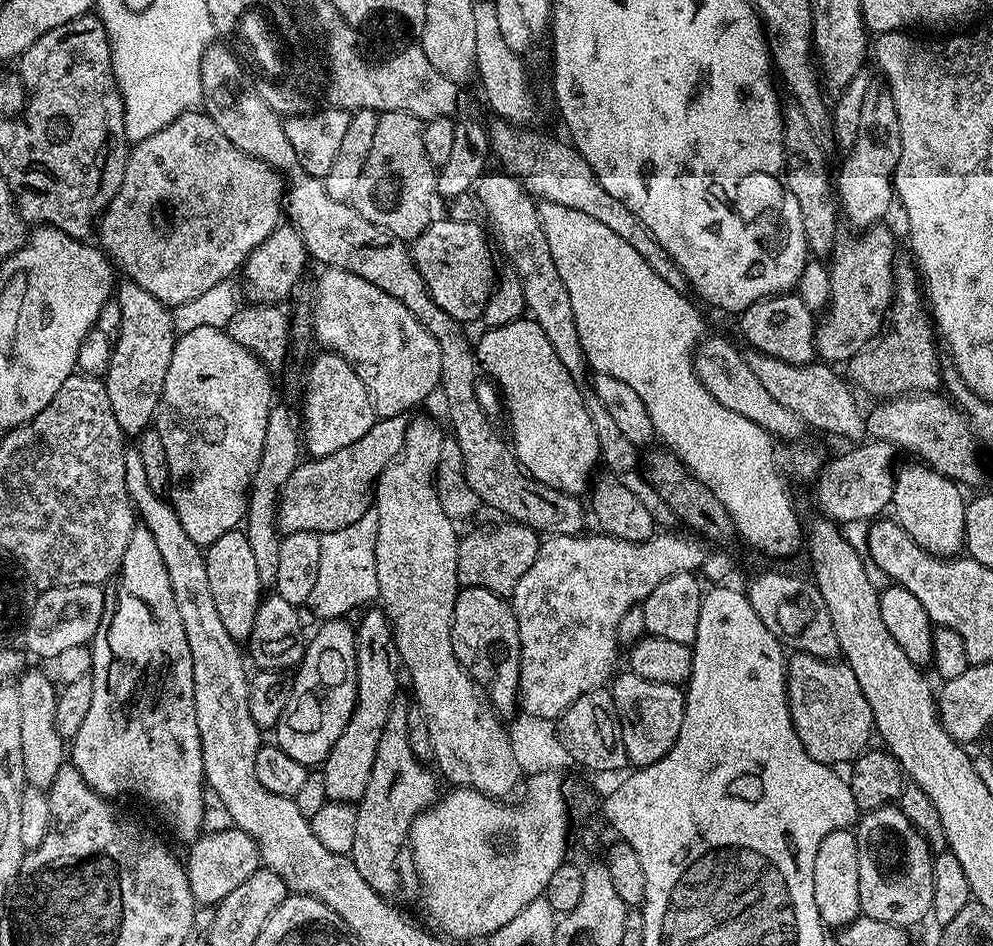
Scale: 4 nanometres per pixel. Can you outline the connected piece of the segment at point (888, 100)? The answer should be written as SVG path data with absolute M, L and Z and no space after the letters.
M883 83L872 84L864 92L860 105L855 109L859 115L857 137L854 138L852 148L847 149L844 161L840 164L840 173L834 176L834 191L838 201L839 211L853 224L853 229L868 230L873 225L883 221L888 207L894 204L894 177L896 163L900 157L900 131L898 130L898 116L894 110L892 91Z

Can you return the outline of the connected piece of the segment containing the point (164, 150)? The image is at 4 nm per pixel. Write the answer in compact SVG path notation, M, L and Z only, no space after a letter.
M207 111L182 112L178 118L174 118L174 122L170 122L170 126L158 130L158 134L150 134L150 138L135 141L131 145L122 184L118 186L118 192L109 201L107 208L100 213L98 244L109 261L119 271L121 268L127 279L142 286L142 290L146 290L146 294L154 294L154 298L158 298L158 302L169 306L185 304L190 302L190 298L198 298L198 294L206 294L206 290L210 290L210 286L218 286L218 282L229 279L233 275L231 272L235 268L237 271L253 249L257 248L278 227L282 220L282 197L285 192L286 188L282 183L280 173L269 164L263 164L260 160L255 160L253 156L248 156L242 150L238 150L238 146L234 146L234 142L230 142L230 138L226 138L226 134L222 134L222 130L218 130L218 126L212 121L211 115Z

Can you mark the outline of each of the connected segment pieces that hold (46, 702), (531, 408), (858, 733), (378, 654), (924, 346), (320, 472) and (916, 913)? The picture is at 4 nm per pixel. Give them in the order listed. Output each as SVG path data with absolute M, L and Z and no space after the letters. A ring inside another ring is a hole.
M35 666L29 667L20 675L21 684L15 687L18 694L18 706L22 713L24 779L31 787L41 790L47 790L51 786L58 770L62 770L66 762L66 740L58 734L58 726L54 726L58 688L53 677L47 671L45 672L39 672Z
M521 318L506 326L488 328L485 333L474 344L476 363L482 369L483 375L485 372L490 379L496 380L501 394L504 395L504 404L508 407L508 424L512 427L510 447L516 453L516 461L540 484L557 488L574 497L579 497L580 492L587 493L590 477L597 471L596 464L598 468L600 451L598 434L594 434L594 422L590 422L590 414L584 405L581 385L576 384L566 366L558 362L558 354L554 354L550 338L542 334L542 326L538 326L535 320Z
M792 652L788 662L788 709L794 730L810 758L833 766L847 765L869 747L874 725L870 702L854 678L854 670L839 659L823 660ZM868 744L868 745L867 745Z
M372 606L364 613L360 624L355 625L356 705L346 730L342 730L342 738L334 742L322 765L326 794L329 801L337 804L355 805L364 796L366 782L370 782L370 770L374 770L374 754L378 750L378 738L382 738L382 726L386 726L388 712L401 691L402 665L394 629L383 607Z
M897 259L893 274L893 298L891 308L888 309L886 327L867 348L847 361L847 379L861 393L864 391L872 396L880 396L876 398L936 392L942 384L942 363L936 353L936 344L938 348L938 336L922 295L918 270L911 259Z
M389 416L377 419L376 425L358 442L350 442L350 446L342 446L342 450L334 450L334 454L305 459L296 465L290 478L286 478L284 489L280 491L280 505L276 508L276 526L281 533L315 532L323 534L330 531L340 531L366 515L374 504L376 480L383 474L384 467L392 463L403 453L404 435L408 429L409 417Z
M896 806L865 811L859 817L854 831L858 842L858 898L861 913L878 918L878 922L894 922L905 926L913 926L923 916L927 917L931 913L934 898L934 853L924 841L924 833L916 829L910 818L906 818L906 814L902 814Z

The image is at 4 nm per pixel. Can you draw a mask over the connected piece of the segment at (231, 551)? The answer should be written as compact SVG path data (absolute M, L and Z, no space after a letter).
M240 530L222 534L218 542L207 545L204 561L206 578L210 582L210 594L214 598L214 606L218 609L226 634L230 634L230 638L238 642L247 641L254 630L254 614L258 614L262 599L258 569L247 536Z

